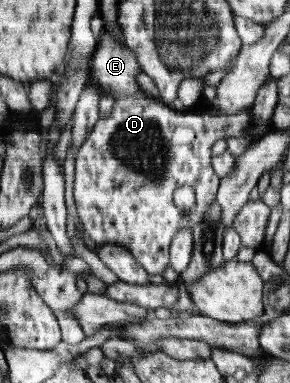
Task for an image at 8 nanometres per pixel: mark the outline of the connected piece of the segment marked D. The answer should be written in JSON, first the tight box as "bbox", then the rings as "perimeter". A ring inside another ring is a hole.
{"bbox":[73,91,253,274],"perimeter":[[[144,91],[140,96],[116,100],[110,117],[99,119],[76,157],[73,194],[85,234],[98,246],[117,243],[126,247],[149,274],[162,274],[170,265],[172,239],[180,230],[202,223],[219,194],[222,179],[212,164],[212,147],[226,137],[244,135],[253,127],[253,120],[250,109],[234,116],[219,117],[190,111],[180,113],[150,95],[147,97]],[[184,185],[193,187],[195,193],[195,206],[189,212],[178,209],[172,200],[174,191]]]}

